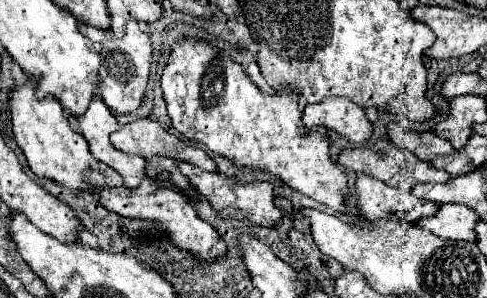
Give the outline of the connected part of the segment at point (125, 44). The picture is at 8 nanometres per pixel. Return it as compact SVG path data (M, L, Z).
M135 21L127 23L123 37L117 37L113 31L101 31L91 25L79 23L79 31L91 41L101 43L101 67L99 67L99 95L105 105L115 113L129 113L141 105L145 95L149 65L151 65L151 43L149 37L139 29Z

